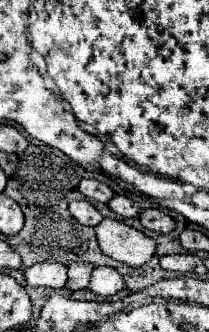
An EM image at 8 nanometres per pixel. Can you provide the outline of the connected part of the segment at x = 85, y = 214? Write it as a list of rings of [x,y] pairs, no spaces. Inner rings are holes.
[[[88,200],[72,202],[72,204],[70,204],[70,214],[72,214],[82,226],[96,226],[96,224],[102,220],[100,212],[98,212]]]

